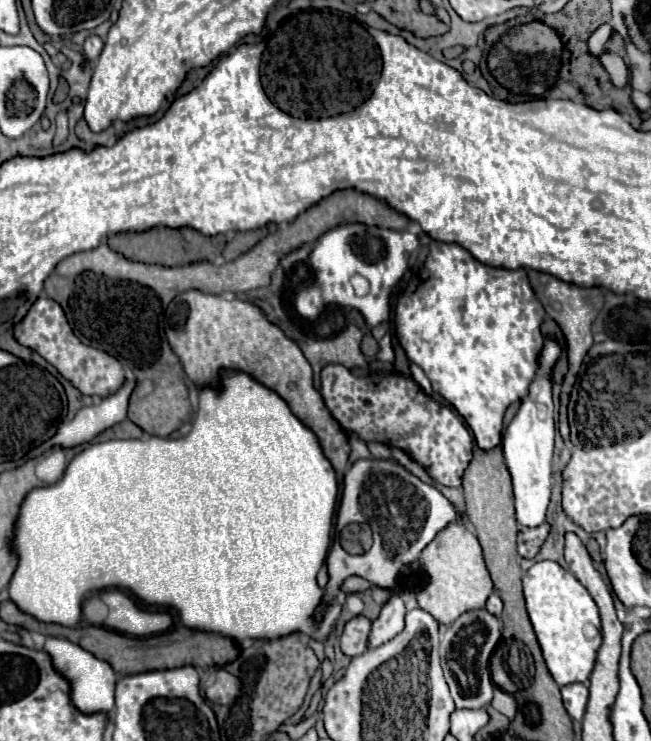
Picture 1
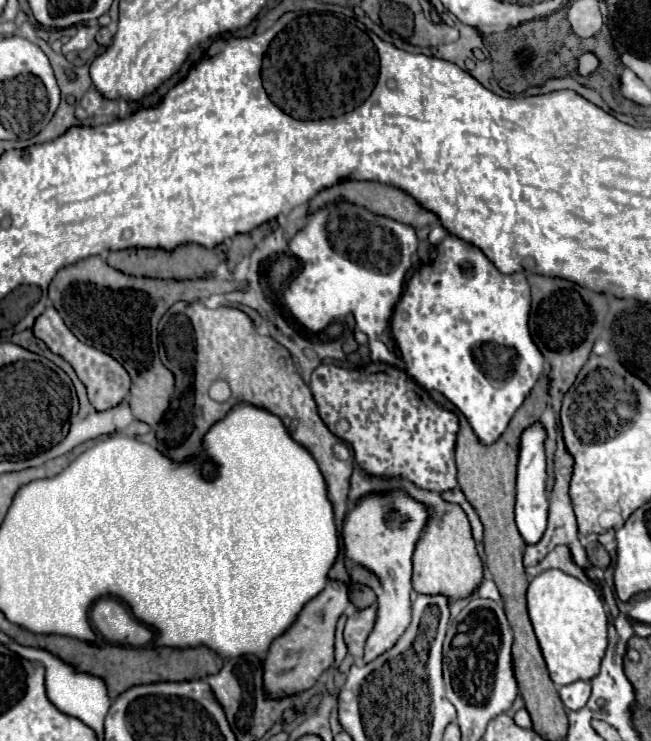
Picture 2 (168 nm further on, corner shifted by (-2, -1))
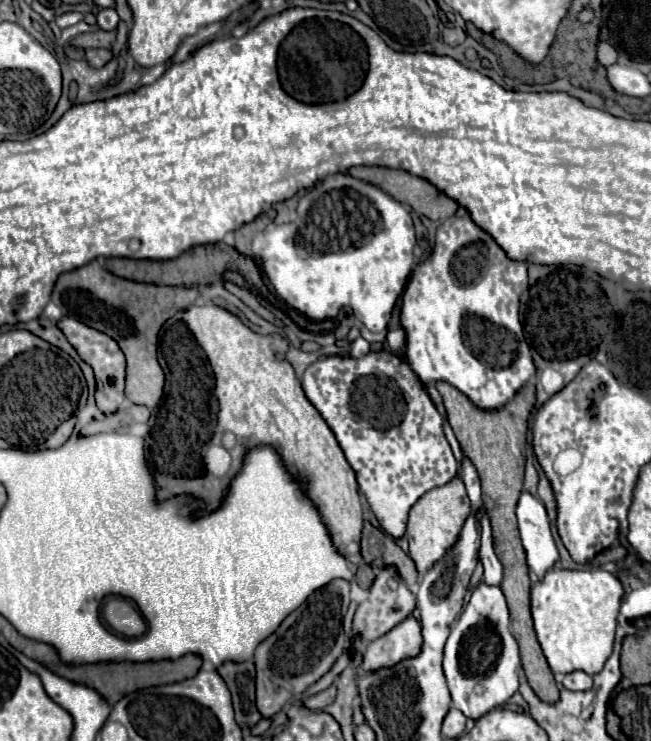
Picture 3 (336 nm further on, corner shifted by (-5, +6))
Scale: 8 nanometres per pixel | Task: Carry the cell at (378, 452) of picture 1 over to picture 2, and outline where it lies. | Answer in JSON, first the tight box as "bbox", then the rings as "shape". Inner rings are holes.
{"bbox":[400,477,484,605],"shape":[[[400,477],[400,485],[412,499],[426,503],[428,507],[434,509],[434,517],[428,521],[412,559],[414,591],[422,595],[444,595],[450,605],[470,597],[476,591],[476,587],[482,585],[484,581],[484,561],[480,559],[476,551],[476,541],[472,537],[472,529],[470,529],[466,513],[460,509],[460,505],[446,503],[440,499],[438,493],[420,489],[404,477]]]}

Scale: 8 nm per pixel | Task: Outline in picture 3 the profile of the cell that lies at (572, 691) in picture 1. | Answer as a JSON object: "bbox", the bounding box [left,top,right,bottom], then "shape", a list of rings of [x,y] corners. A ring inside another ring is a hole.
{"bbox":[561,672,593,690],"shape":[[[571,672],[561,678],[561,684],[569,690],[589,690],[593,686],[593,678],[585,672]]]}

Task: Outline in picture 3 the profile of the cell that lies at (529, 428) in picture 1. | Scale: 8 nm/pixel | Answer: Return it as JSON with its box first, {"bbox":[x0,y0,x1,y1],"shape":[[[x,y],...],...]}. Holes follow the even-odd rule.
{"bbox":[517,492,559,580],"shape":[[[523,492],[517,502],[517,520],[527,554],[527,566],[537,576],[537,580],[541,580],[545,572],[559,560],[543,502],[537,496]]]}

